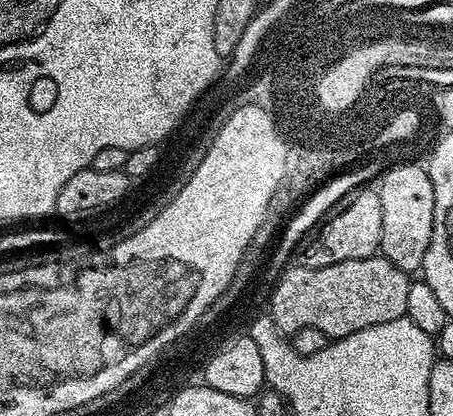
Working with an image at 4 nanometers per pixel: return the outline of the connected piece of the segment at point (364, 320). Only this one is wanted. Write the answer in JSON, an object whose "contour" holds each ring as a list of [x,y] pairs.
{"contour":[[[382,254],[361,257],[361,261],[337,261],[337,265],[324,267],[291,265],[274,280],[269,317],[284,333],[316,328],[331,341],[344,339],[349,333],[357,333],[357,329],[404,318],[412,281],[408,272],[397,269]]]}

